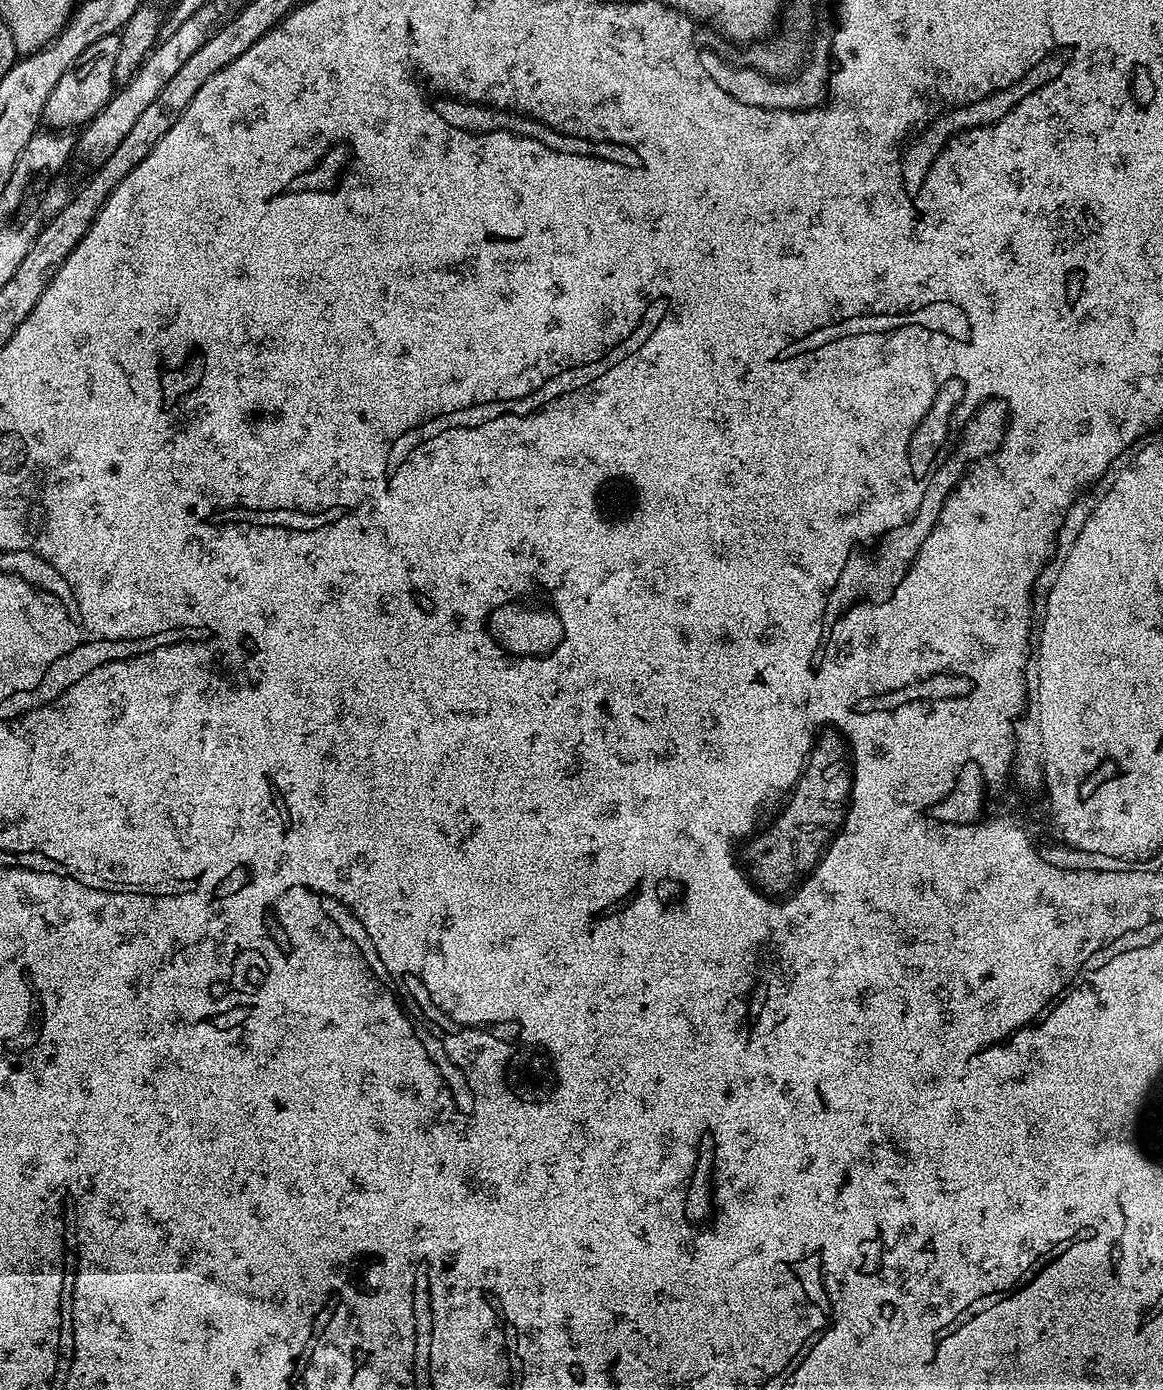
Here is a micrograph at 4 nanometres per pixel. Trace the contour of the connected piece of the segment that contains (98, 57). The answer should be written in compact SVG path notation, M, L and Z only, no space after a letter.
M119 35L98 38L98 42L86 46L86 50L78 54L75 64L66 70L66 74L62 74L62 78L58 78L54 90L50 90L50 98L46 98L42 117L43 123L49 129L76 130L87 125L99 112L104 111L114 95L114 66L119 40Z

